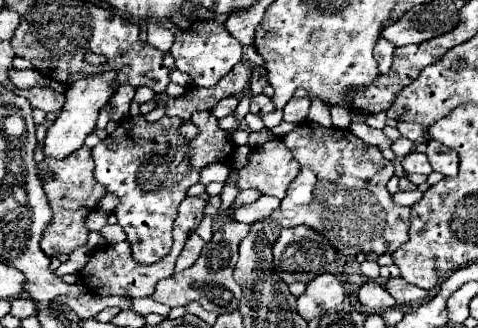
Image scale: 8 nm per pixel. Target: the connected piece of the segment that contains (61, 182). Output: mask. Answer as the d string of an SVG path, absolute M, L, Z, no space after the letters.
M82 146L80 150L76 150L66 160L46 158L46 164L50 168L54 168L54 172L56 172L56 176L52 180L44 180L44 194L48 196L50 208L54 212L54 220L44 230L40 246L42 246L42 250L48 256L70 254L76 248L80 248L80 246L86 244L88 230L84 226L84 220L96 208L96 204L100 202L100 198L106 194L106 188L100 182L96 182L96 178L94 178L92 156L90 156L90 148L88 146Z

